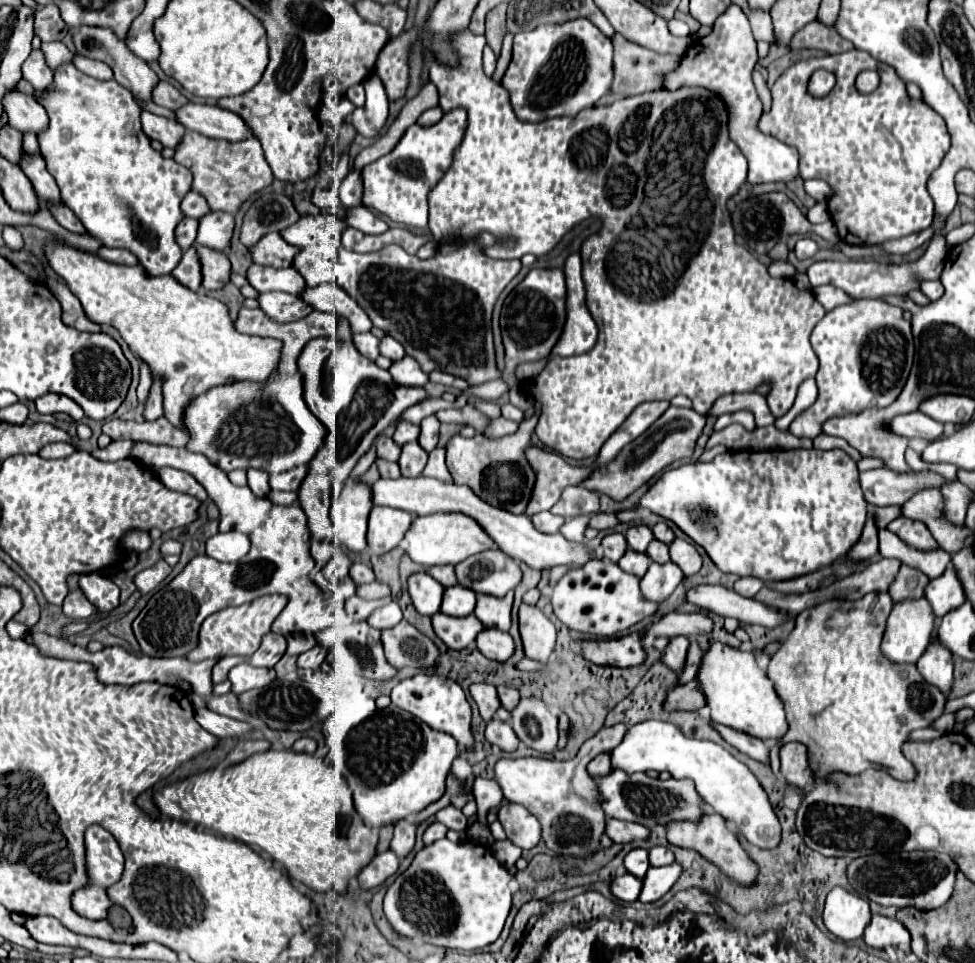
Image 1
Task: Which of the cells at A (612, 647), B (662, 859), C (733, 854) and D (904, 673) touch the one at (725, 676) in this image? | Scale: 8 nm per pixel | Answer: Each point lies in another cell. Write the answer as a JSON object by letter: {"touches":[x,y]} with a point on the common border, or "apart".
{"A":"apart","B":"apart","C":"apart","D":{"touches":[782,702]}}

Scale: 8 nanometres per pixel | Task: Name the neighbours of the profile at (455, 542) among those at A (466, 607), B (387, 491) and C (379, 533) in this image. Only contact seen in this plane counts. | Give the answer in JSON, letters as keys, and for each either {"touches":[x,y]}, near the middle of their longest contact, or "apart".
{"A":"apart","B":{"touches":[462,513]},"C":{"touches":[407,529]}}

